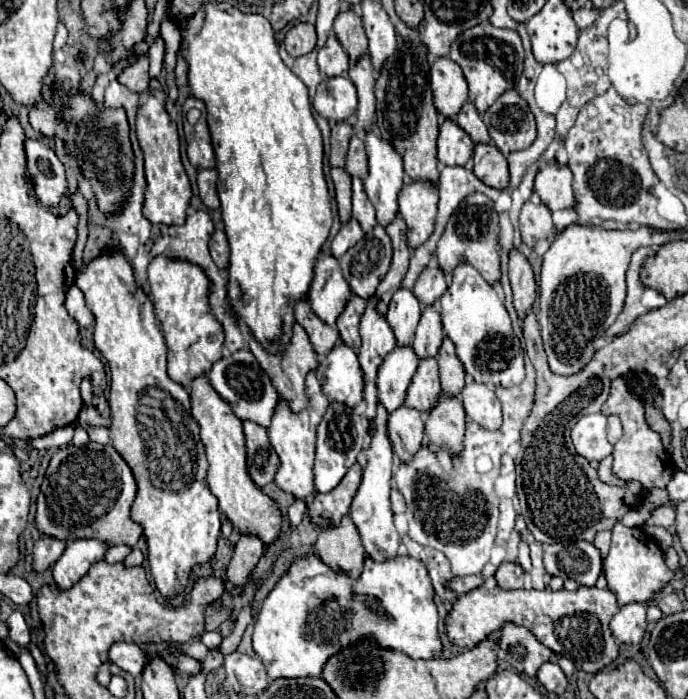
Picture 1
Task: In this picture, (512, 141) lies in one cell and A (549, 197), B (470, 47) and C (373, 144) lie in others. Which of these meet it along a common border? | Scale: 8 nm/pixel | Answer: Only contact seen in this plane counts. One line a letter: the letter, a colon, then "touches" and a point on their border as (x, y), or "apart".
A: apart
B: touches (496, 99)
C: apart

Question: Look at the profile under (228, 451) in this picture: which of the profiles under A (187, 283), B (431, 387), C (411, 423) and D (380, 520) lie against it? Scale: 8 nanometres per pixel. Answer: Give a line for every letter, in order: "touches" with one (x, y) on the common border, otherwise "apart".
A: touches (195, 377)
B: apart
C: apart
D: apart

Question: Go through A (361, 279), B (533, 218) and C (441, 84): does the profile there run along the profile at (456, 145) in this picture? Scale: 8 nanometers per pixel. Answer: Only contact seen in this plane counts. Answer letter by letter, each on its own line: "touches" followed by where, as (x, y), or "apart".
A: apart
B: apart
C: touches (448, 118)

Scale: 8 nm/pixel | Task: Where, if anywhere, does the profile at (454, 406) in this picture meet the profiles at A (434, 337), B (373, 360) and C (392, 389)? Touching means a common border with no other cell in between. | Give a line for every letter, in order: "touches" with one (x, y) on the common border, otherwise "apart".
A: apart
B: apart
C: apart

